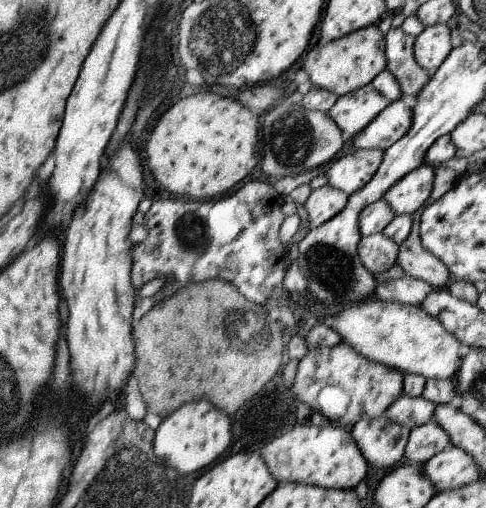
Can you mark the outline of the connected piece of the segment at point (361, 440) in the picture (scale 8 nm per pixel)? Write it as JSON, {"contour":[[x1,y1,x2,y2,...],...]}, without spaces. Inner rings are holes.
{"contour":[[385,415,360,419,350,426,350,431,368,466,379,470,393,468,401,462,410,433,410,430,391,422]]}

